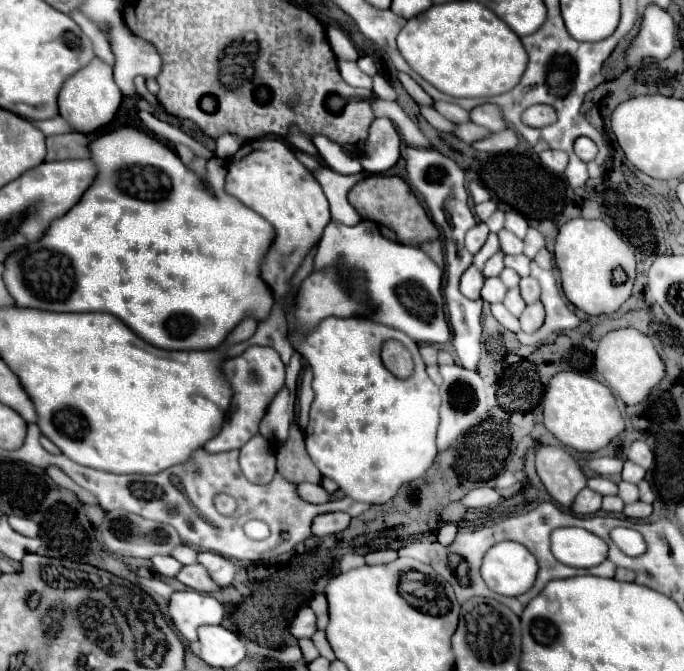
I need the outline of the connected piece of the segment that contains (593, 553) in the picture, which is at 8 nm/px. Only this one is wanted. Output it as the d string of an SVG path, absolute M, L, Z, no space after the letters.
M558 528L552 532L552 554L574 568L598 566L608 556L608 544L584 528Z

